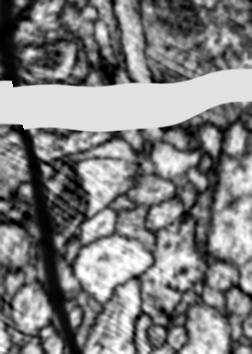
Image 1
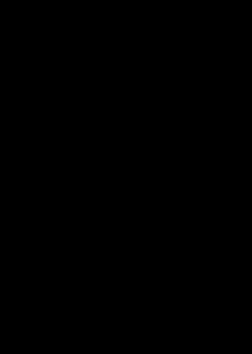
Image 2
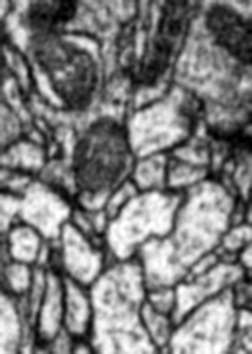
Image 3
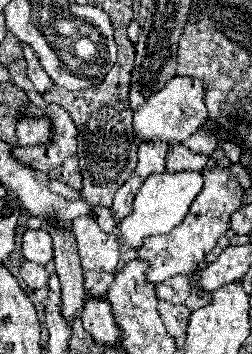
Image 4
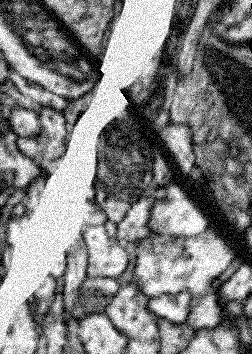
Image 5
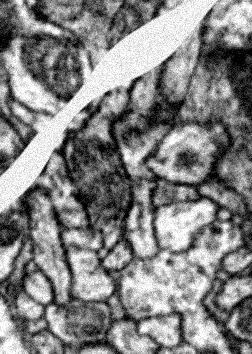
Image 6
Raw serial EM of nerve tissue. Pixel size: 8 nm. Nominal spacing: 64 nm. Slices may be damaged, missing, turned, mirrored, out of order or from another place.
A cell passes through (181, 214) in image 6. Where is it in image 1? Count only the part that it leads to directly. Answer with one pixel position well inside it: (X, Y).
(102, 266)

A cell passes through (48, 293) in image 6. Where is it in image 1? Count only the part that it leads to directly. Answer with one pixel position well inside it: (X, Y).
(28, 308)

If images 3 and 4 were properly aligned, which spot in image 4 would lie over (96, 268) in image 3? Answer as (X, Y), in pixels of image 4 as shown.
(109, 261)

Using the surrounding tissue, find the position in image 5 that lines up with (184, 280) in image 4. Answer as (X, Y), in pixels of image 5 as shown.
(191, 295)

